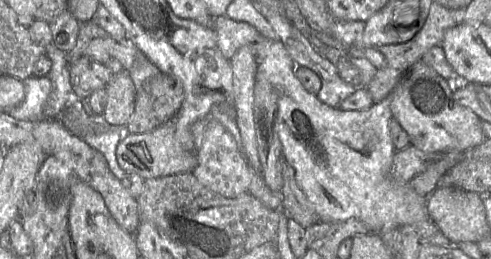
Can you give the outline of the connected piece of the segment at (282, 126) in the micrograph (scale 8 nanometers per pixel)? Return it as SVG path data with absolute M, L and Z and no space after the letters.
M260 37L254 45L256 62L257 62L257 80L266 80L269 82L278 92L278 111L275 118L276 132L278 133L279 140L282 145L282 152L284 161L293 167L295 171L295 177L298 185L302 189L306 199L313 206L315 213L317 214L319 221L344 221L347 219L358 219L362 221L368 228L369 233L377 233L392 230L400 226L415 224L429 219L427 211L427 198L415 192L409 186L398 183L389 175L390 168L392 166L393 157L396 149L392 143L392 138L389 131L389 120L392 118L390 110L391 96L387 96L378 103L373 103L372 106L366 110L343 110L337 107L331 107L321 100L315 94L308 92L299 79L296 77L295 62L292 60L290 54L286 50L281 41L271 40L265 37Z

